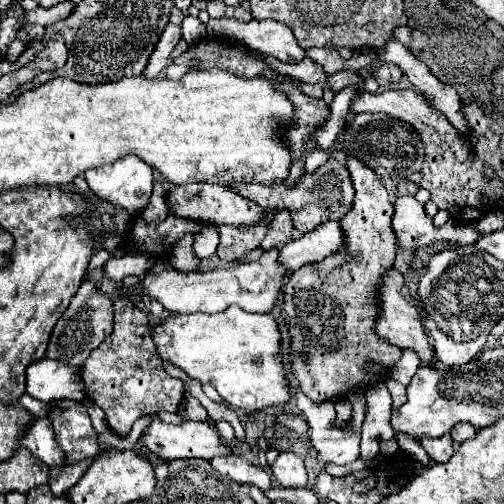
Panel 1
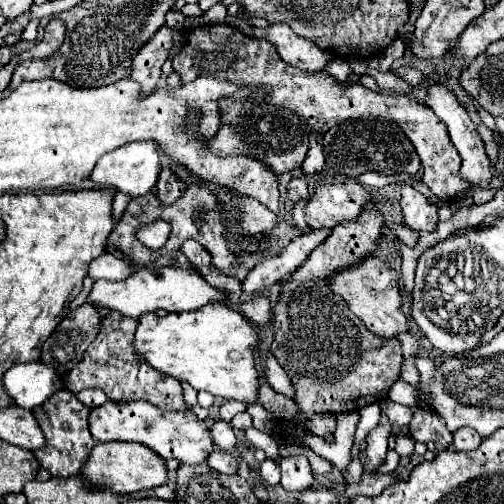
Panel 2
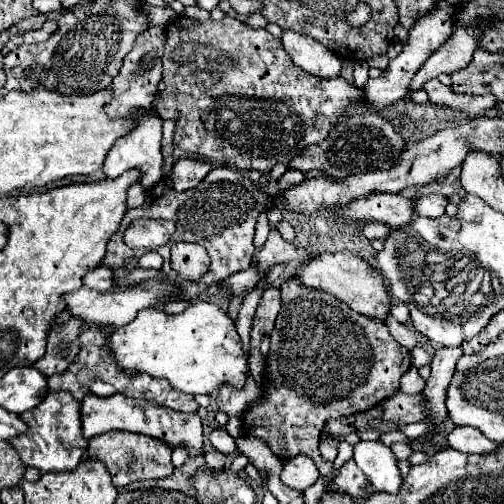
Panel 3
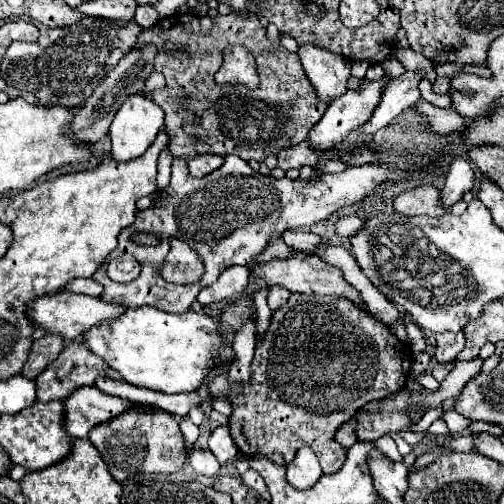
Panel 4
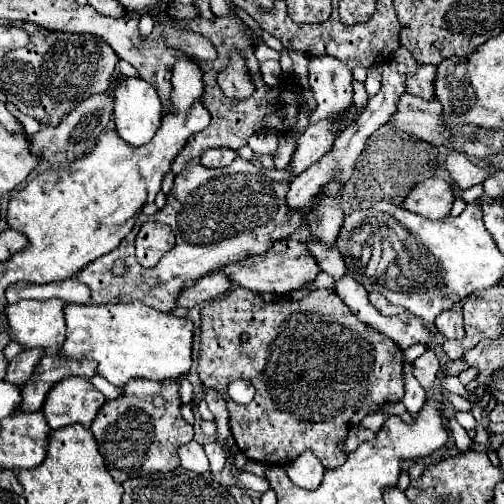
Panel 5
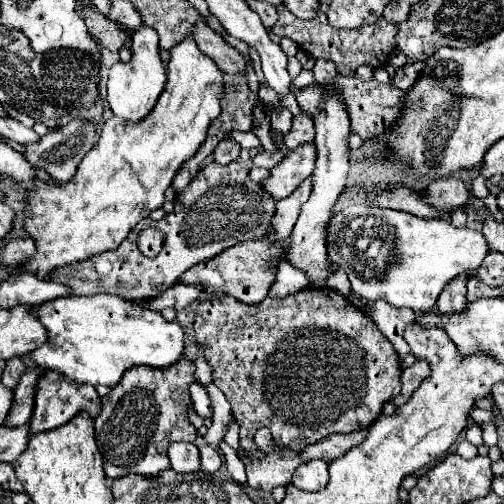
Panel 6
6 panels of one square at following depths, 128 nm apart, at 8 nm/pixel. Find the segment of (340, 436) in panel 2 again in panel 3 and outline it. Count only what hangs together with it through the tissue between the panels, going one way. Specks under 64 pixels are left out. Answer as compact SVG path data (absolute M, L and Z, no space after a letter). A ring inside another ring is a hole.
M348 460L340 468L340 474L336 474L336 478L328 482L326 492L342 492L342 494L352 496L354 500L360 500L360 498L366 498L368 494L366 486L368 486L368 480L364 472L360 472L354 460Z

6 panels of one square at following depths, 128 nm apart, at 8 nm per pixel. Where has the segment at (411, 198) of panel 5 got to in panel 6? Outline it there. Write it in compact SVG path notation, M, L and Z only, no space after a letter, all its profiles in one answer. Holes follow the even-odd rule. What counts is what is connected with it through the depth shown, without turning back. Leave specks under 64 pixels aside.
M442 178L434 180L424 188L426 200L438 208L458 208L470 200L470 188L460 178Z

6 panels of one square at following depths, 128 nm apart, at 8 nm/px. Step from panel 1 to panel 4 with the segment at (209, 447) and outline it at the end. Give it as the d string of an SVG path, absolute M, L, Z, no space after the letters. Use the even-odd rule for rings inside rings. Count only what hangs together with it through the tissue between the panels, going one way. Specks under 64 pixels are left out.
M96 386L74 390L64 402L64 430L72 438L88 438L88 432L102 420L112 420L128 410L132 402L100 392Z

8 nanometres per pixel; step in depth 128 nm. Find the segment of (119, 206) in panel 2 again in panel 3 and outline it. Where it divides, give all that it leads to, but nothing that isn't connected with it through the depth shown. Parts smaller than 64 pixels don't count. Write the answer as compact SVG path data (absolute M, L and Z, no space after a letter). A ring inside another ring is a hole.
M140 184L130 186L130 190L128 190L128 208L140 208L140 204L144 204L144 200L146 200L144 188L140 188Z

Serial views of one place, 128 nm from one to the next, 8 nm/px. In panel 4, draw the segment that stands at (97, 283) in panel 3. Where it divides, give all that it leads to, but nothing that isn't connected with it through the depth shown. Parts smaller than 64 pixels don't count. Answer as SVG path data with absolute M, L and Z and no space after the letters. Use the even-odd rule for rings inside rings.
M76 278L70 284L66 284L62 290L74 292L74 294L86 294L86 296L100 296L100 292L102 292L100 284L94 284L92 278Z

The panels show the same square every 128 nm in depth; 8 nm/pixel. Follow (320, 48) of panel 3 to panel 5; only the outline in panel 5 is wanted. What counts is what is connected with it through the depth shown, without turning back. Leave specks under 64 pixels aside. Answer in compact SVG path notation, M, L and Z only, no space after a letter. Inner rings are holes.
M332 56L310 58L310 86L316 100L316 110L310 122L324 118L340 120L352 106L352 72Z

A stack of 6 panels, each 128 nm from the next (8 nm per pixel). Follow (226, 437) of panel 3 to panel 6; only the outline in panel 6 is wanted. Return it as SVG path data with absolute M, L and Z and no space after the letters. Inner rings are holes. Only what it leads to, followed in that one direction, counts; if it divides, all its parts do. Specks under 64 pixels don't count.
M206 444L206 446L200 448L200 468L204 472L214 474L220 468L220 464L222 464L222 458L220 458L220 454L212 446Z

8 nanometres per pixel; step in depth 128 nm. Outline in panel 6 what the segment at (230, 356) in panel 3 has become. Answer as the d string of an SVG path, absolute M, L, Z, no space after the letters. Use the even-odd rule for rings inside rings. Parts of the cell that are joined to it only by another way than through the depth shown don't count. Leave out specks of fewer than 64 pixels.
M112 294L64 296L32 306L32 314L44 324L48 340L30 352L30 360L44 370L54 370L74 384L104 384L112 388L122 374L138 364L166 368L184 352L184 332L178 322L168 322L162 314L132 306Z

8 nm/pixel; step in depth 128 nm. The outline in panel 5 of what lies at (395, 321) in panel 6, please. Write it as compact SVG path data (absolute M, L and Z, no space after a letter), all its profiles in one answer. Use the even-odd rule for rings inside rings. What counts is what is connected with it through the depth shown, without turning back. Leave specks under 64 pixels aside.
M370 292L370 302L376 306L376 310L378 310L382 316L388 316L388 318L398 316L400 312L404 312L404 308L396 306L396 304L390 304L380 292Z

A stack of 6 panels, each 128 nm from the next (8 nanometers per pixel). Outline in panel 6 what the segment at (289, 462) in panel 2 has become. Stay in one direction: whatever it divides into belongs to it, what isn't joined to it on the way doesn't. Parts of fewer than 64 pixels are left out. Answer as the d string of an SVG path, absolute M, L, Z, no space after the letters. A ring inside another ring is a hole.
M310 460L308 464L300 466L296 472L294 472L294 478L292 478L292 484L300 490L306 490L306 492L316 492L316 490L322 490L330 480L330 474L328 474L328 462L324 460Z

